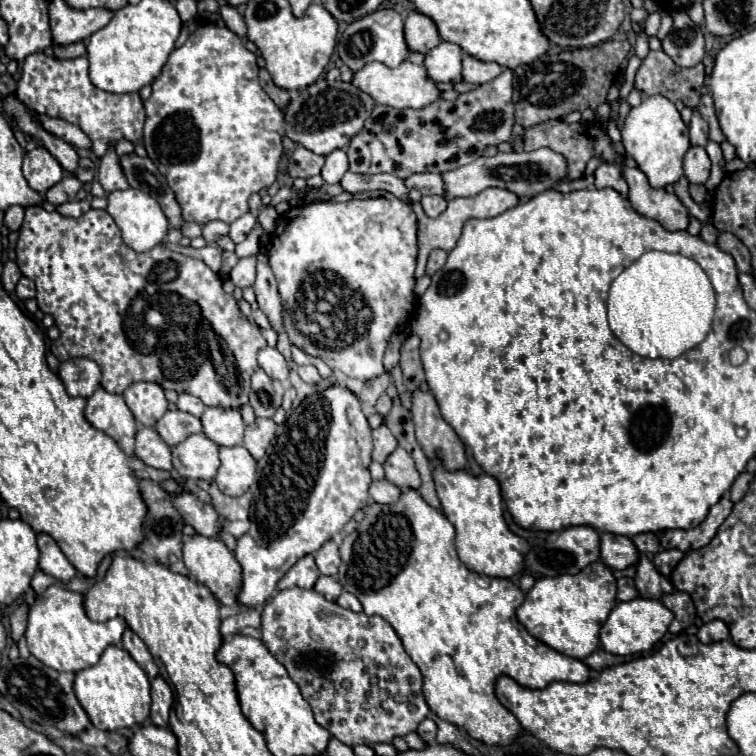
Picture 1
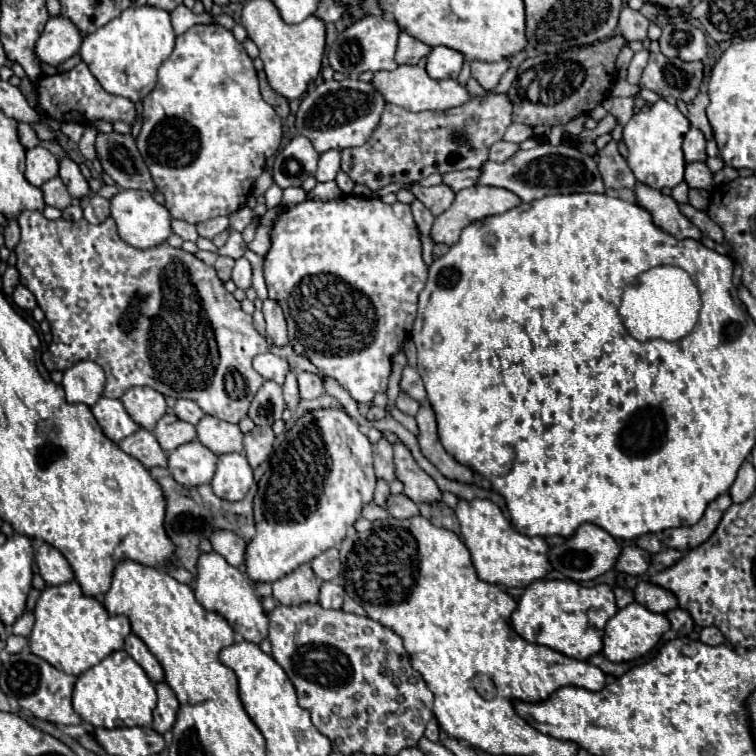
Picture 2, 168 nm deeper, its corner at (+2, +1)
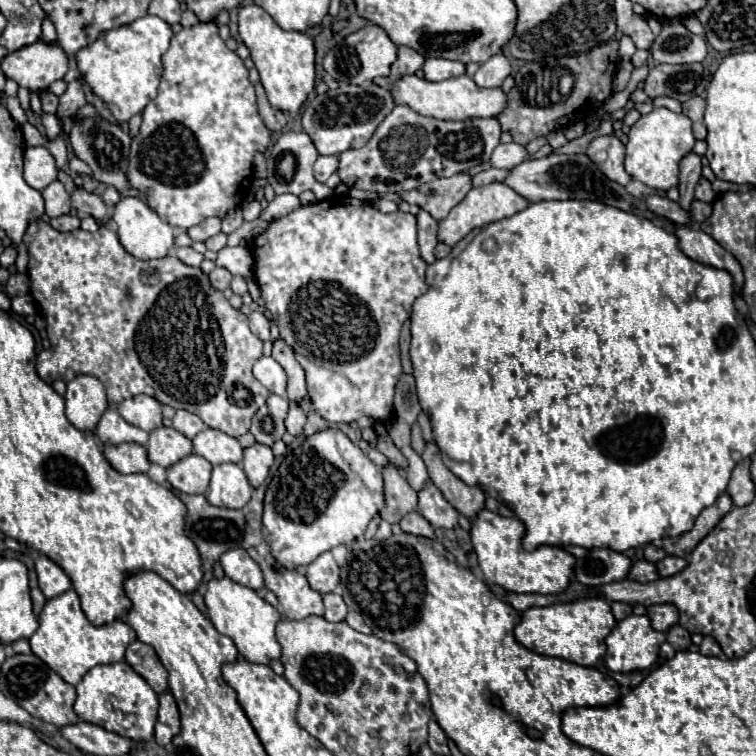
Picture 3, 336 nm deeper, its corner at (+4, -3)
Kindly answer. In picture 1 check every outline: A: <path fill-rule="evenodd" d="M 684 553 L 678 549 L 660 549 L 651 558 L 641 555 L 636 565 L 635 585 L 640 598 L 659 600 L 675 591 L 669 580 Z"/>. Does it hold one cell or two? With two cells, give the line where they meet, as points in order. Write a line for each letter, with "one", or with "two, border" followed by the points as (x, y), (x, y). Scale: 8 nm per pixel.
A: two, border (651, 558), (650, 561), (653, 565), (664, 576), (668, 577)

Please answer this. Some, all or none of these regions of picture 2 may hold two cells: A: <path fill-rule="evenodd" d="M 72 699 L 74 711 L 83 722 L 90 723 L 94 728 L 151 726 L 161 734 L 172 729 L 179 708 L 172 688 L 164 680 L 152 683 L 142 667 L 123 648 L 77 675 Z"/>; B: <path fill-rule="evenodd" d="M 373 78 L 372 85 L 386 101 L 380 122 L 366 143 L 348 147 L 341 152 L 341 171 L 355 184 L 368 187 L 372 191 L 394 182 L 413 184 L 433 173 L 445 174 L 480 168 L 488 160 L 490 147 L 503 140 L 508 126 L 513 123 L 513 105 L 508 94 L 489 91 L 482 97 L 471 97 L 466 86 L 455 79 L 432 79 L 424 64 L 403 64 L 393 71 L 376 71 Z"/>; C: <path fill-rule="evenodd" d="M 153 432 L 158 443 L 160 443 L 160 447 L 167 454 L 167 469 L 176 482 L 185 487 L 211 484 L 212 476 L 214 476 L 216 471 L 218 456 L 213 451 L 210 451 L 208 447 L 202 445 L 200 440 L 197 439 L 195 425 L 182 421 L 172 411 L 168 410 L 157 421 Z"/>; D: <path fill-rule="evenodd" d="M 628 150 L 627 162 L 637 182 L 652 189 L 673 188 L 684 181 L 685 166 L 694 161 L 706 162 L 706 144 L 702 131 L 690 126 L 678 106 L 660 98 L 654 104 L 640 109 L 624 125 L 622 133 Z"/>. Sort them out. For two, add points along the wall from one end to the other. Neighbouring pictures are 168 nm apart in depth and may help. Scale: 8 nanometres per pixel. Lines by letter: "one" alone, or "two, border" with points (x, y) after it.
A: two, border (155, 684), (156, 703), (152, 712), (151, 725)
B: two, border (472, 97), (462, 104), (443, 110), (412, 111), (398, 104), (389, 102), (386, 104)
C: two, border (196, 439), (184, 442), (166, 453)
D: two, border (690, 126), (682, 137), (681, 145), (683, 158), (687, 162)

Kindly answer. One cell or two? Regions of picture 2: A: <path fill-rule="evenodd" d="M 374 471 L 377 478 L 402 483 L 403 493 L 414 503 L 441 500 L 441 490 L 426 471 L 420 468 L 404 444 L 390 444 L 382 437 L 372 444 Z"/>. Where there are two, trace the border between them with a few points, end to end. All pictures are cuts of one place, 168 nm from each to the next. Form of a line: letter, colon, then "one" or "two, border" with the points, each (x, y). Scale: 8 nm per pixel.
A: two, border (392, 444), (392, 462), (395, 479)

